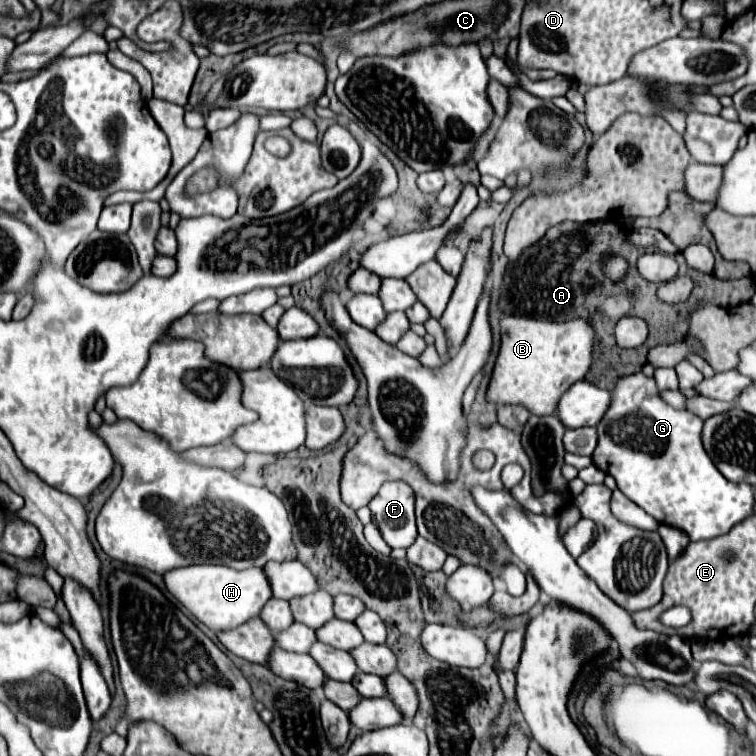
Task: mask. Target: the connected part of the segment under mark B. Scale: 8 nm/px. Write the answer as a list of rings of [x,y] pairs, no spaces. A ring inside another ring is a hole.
[[[501,317],[501,345],[485,399],[495,405],[523,405],[531,415],[553,415],[559,397],[591,367],[593,329],[583,319],[563,323]]]

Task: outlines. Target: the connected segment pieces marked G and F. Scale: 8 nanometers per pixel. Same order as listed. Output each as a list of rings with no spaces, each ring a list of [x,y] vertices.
[[[643,373],[623,375],[611,393],[611,405],[597,425],[597,447],[593,463],[615,477],[619,489],[657,521],[685,531],[691,541],[713,539],[729,533],[729,529],[753,513],[753,487],[747,483],[727,481],[707,457],[701,445],[703,421],[687,411],[677,411],[659,399],[659,389],[653,379]]]
[[[385,481],[369,509],[391,549],[407,549],[415,543],[415,493],[405,481]]]

